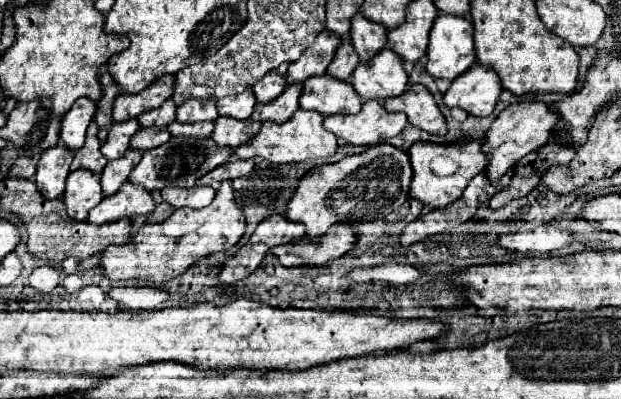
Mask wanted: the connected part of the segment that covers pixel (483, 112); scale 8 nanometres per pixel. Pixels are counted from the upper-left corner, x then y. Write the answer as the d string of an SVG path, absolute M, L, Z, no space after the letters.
M472 65L466 73L452 81L444 93L446 107L460 107L476 117L488 117L498 101L502 83L498 73L486 65Z

